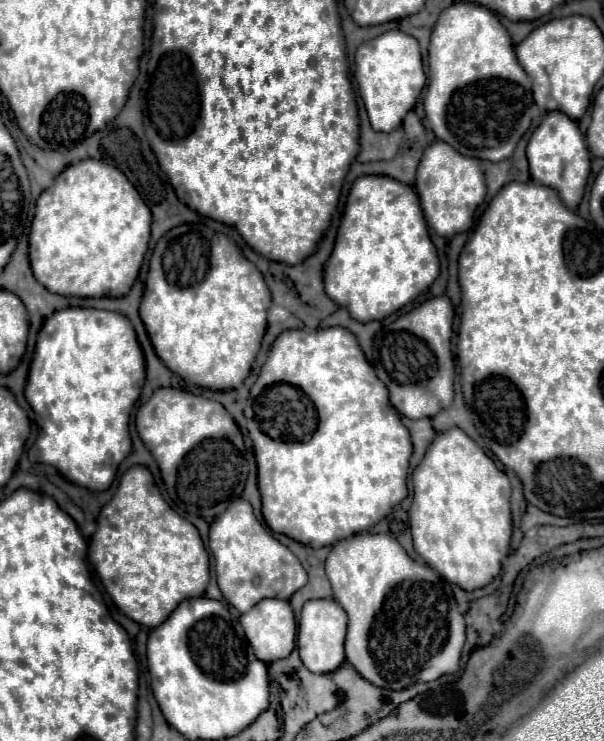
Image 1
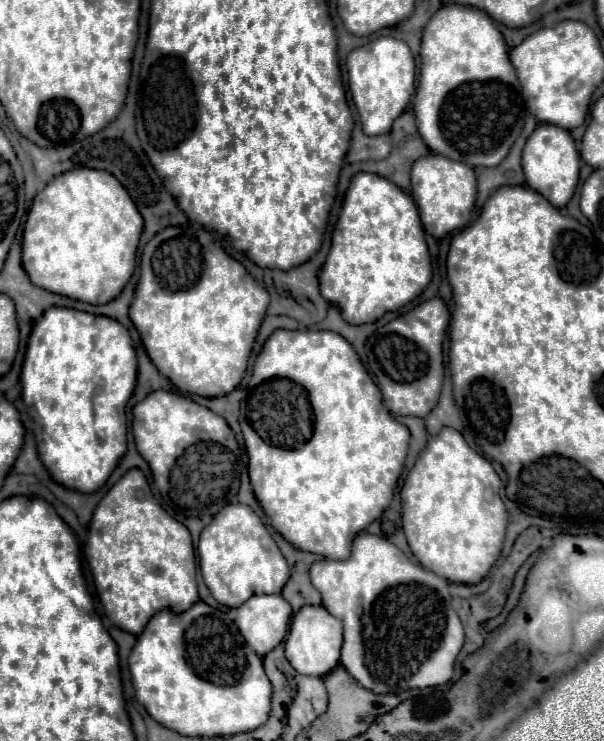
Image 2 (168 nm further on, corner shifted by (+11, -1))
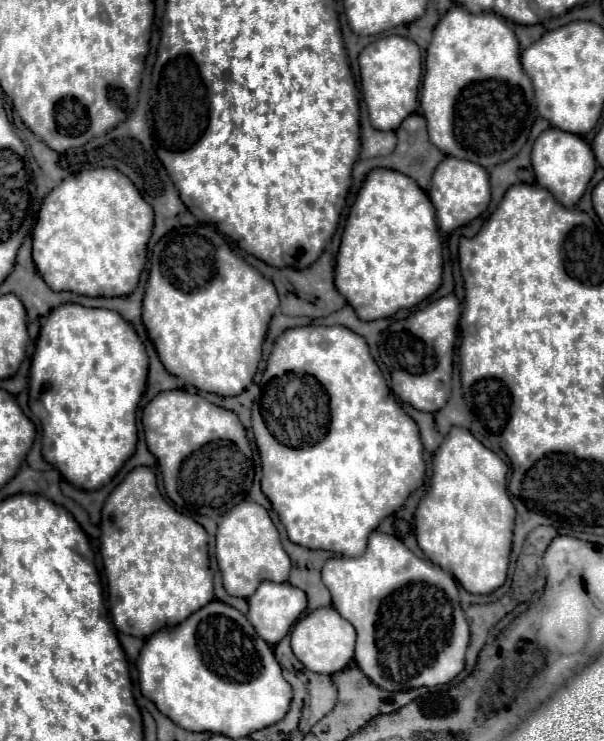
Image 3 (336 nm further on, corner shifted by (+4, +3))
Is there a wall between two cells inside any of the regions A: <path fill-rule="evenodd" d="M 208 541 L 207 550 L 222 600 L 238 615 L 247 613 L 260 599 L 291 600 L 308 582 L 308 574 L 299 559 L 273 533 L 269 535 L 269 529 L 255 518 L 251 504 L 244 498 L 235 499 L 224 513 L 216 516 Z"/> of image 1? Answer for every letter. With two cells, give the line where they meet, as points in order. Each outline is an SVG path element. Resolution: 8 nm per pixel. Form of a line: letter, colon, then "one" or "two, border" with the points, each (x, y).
A: one

